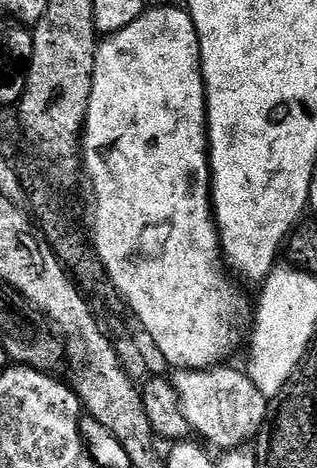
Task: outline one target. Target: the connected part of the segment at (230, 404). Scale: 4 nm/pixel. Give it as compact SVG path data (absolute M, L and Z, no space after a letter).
M226 367L180 369L173 374L172 384L191 430L199 433L203 442L211 441L219 451L229 451L245 446L261 430L266 421L268 399L252 383L249 372L222 368Z

